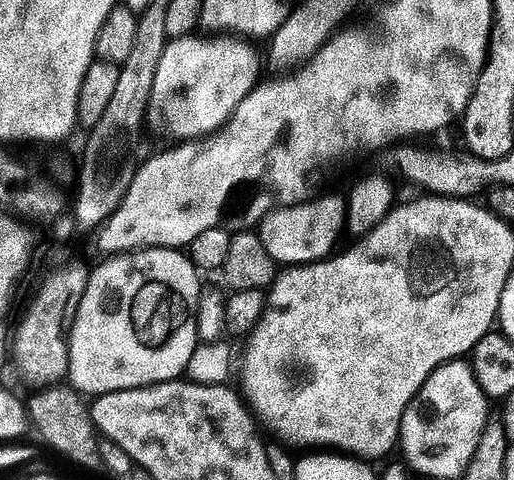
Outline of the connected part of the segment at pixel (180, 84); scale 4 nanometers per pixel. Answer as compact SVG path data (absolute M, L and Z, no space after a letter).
M202 36L172 41L157 70L155 84L149 97L147 120L152 130L164 130L174 141L203 140L219 131L233 115L239 104L258 85L261 54L250 41L239 36Z

